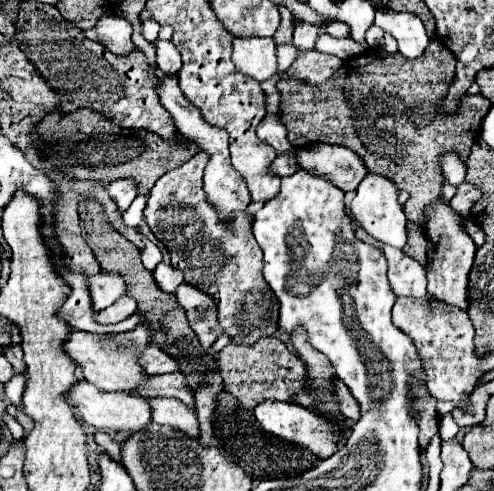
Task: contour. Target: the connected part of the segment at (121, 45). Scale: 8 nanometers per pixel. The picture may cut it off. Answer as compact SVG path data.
M106 13L98 19L96 23L96 31L100 37L100 43L110 49L112 53L130 53L134 49L132 43L132 23L126 21L124 17L116 15L116 13Z

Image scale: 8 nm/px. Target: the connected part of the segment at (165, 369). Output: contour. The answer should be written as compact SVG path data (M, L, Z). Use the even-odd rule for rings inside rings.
M158 345L146 347L146 353L142 353L142 367L150 375L176 373L176 371L180 371L178 361L172 355L168 355L164 349L160 349Z

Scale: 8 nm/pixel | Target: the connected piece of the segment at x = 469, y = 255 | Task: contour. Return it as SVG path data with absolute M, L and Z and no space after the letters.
M442 199L436 201L432 207L428 207L426 213L428 213L428 223L426 223L428 293L438 301L466 309L466 285L468 285L468 273L472 269L476 245L468 237L468 233L462 233L462 227L458 225L458 213L454 213L450 205L444 203Z

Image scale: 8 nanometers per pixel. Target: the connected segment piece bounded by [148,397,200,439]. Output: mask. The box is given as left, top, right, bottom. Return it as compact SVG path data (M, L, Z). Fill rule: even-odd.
M154 397L148 401L152 407L152 421L156 421L160 425L170 425L172 429L182 431L192 439L198 437L200 431L198 431L196 413L190 407L186 407L182 401L164 399L164 397Z

